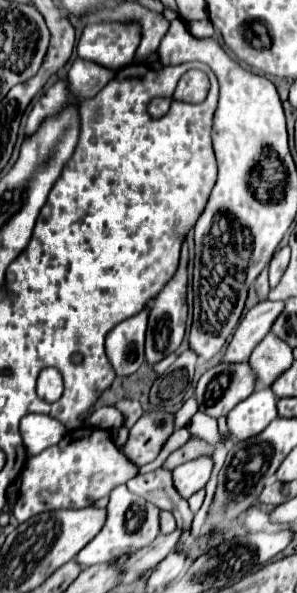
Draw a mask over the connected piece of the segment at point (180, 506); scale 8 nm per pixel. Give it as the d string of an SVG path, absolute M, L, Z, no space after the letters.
M157 468L153 472L139 474L127 482L127 488L139 494L141 498L153 502L155 506L173 512L177 526L185 526L185 528L191 526L193 512L189 510L187 500L173 486L173 470Z

